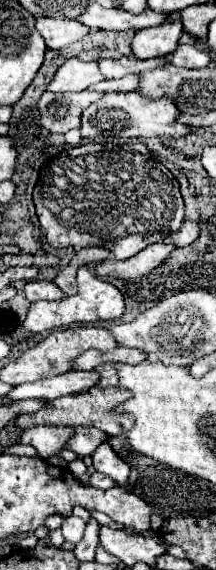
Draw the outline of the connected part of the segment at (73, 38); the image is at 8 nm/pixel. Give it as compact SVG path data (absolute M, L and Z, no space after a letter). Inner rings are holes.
M50 17L36 19L36 29L44 37L48 49L68 47L68 45L80 41L90 31L80 21L72 21L72 19L50 19Z

